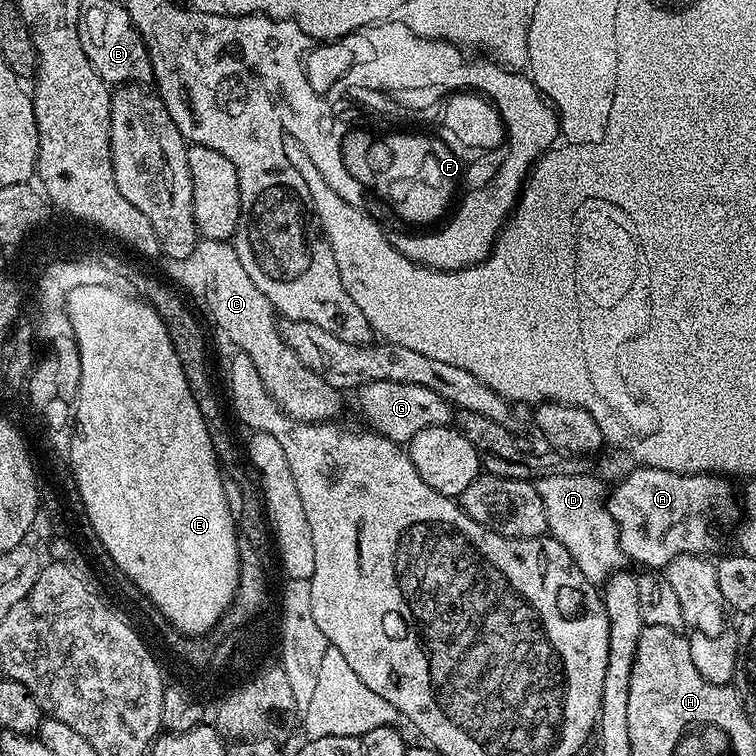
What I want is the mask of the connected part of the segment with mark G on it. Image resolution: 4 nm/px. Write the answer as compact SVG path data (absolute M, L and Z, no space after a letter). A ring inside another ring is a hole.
M393 380L366 382L355 389L354 396L360 403L361 414L372 423L369 425L380 435L390 438L401 446L407 445L408 441L414 438L414 434L418 434L418 430L434 426L446 428L454 420L454 409L451 404L446 403L438 394L434 394L434 390L410 382Z

